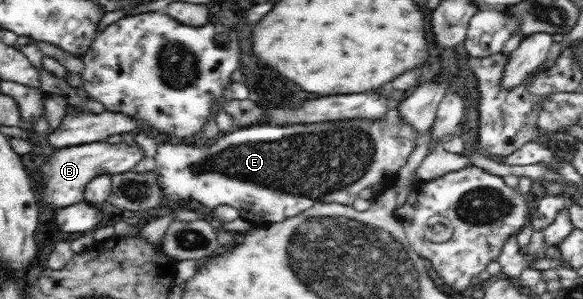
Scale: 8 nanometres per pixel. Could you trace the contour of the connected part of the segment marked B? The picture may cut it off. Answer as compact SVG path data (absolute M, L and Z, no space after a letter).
M103 141L62 148L59 152L55 152L51 158L47 158L47 164L43 164L43 168L41 168L43 180L47 180L43 198L49 206L56 208L65 208L84 202L83 192L85 192L87 184L97 174L114 175L129 172L145 156L143 149L136 143L112 144Z

